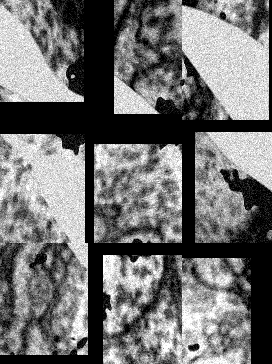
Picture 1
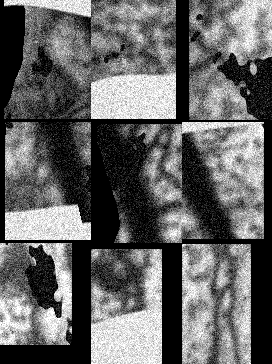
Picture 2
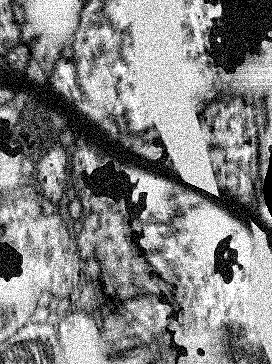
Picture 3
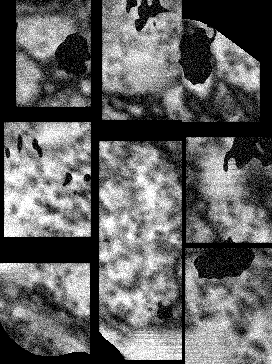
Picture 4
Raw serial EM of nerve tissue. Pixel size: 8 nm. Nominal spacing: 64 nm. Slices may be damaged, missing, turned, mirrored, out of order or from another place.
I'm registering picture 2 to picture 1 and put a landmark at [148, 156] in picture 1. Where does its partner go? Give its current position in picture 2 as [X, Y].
[213, 136]

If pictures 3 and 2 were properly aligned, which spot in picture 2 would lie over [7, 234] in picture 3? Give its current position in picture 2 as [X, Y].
[50, 23]

